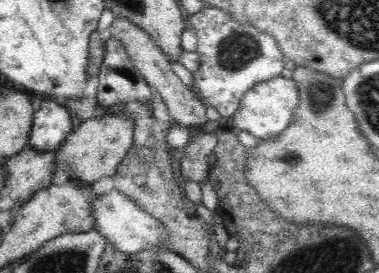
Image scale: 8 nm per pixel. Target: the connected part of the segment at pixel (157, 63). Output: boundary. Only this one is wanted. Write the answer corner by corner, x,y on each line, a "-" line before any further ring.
115,16
113,24
110,26
106,33
110,39
121,42
125,47
125,52
136,70
141,73
141,76
149,84
151,88
156,88
158,94
162,97
164,104
168,108
168,114
173,118
176,123
181,126
199,126
206,124
209,121
206,117
205,109
206,104
202,99
194,97
193,92
186,87
174,74
170,68
170,62
163,51
152,41
149,34
144,30
138,28
130,19
122,18
122,16

